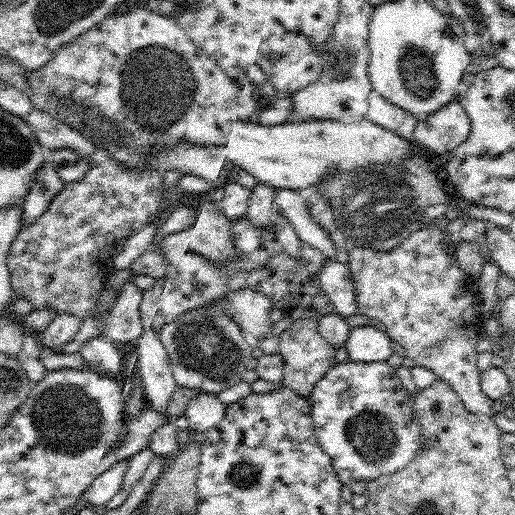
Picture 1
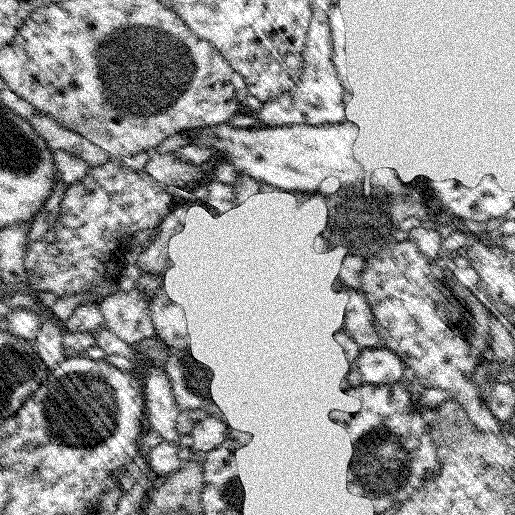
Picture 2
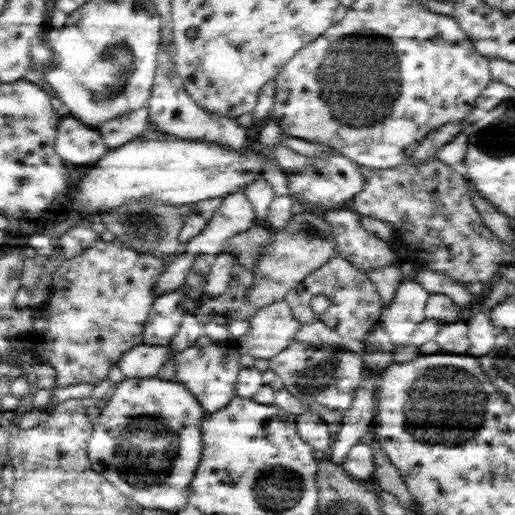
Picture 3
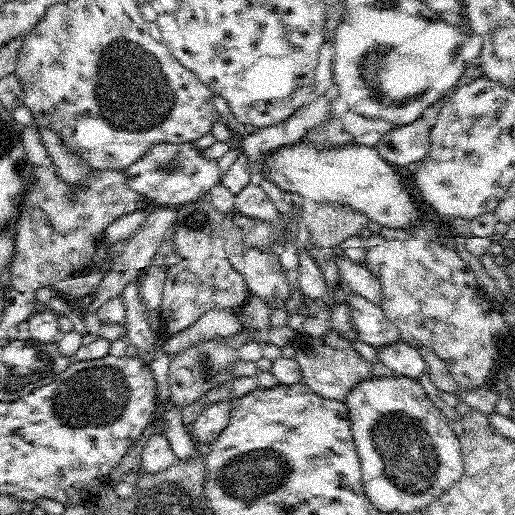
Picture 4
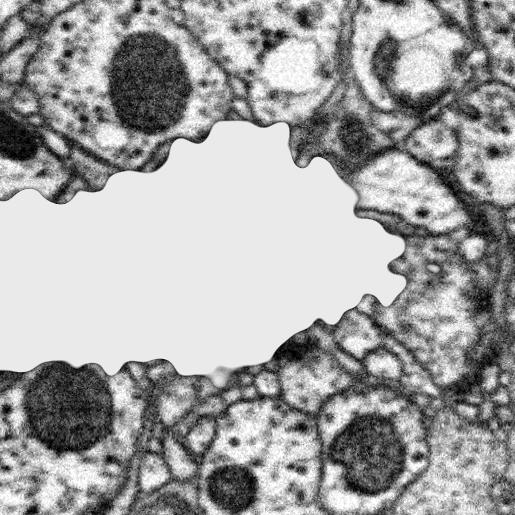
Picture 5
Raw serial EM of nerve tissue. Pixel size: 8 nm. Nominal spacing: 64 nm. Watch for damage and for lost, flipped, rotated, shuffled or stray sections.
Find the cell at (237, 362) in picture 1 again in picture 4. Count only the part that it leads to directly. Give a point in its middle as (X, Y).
(193, 372)

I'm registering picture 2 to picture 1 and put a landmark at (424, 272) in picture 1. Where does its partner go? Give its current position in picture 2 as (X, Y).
(407, 278)

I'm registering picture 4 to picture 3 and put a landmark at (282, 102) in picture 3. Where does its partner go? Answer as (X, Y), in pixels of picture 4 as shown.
(211, 111)

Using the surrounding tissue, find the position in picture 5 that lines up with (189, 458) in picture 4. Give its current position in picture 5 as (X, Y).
(184, 468)

